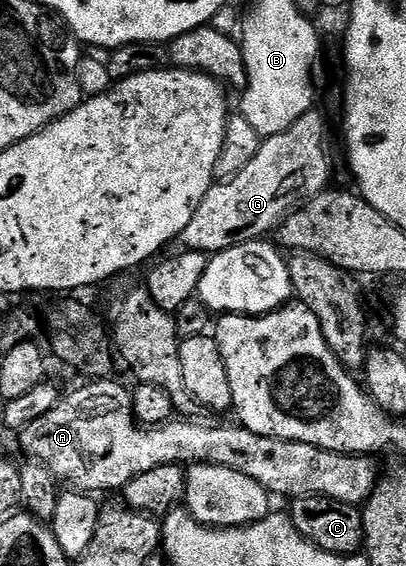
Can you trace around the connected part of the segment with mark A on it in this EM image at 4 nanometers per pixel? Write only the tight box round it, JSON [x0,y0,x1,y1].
[19,379,381,507]

